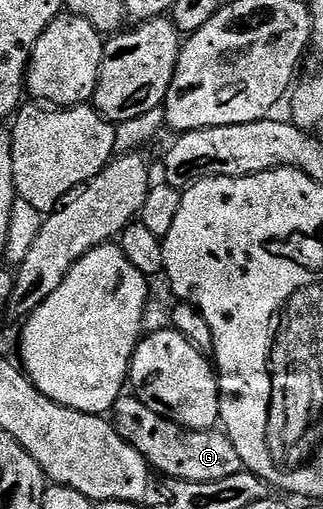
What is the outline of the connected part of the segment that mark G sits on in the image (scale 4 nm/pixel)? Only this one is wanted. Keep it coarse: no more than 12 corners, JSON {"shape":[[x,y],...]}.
{"shape":[[132,393],[111,422],[154,472],[223,481],[243,469],[224,430],[188,431]]}

